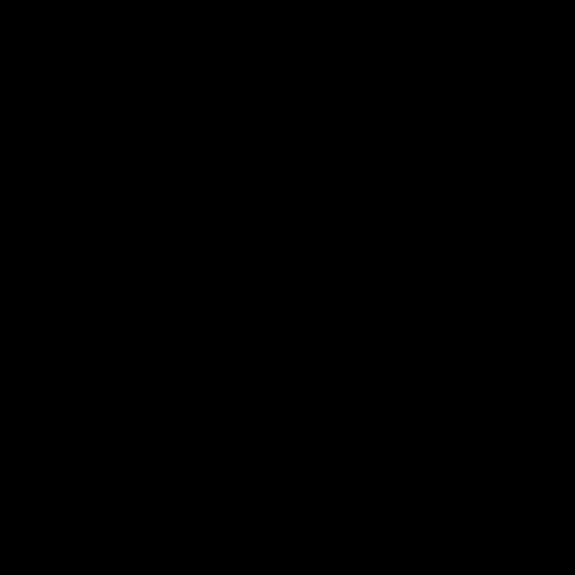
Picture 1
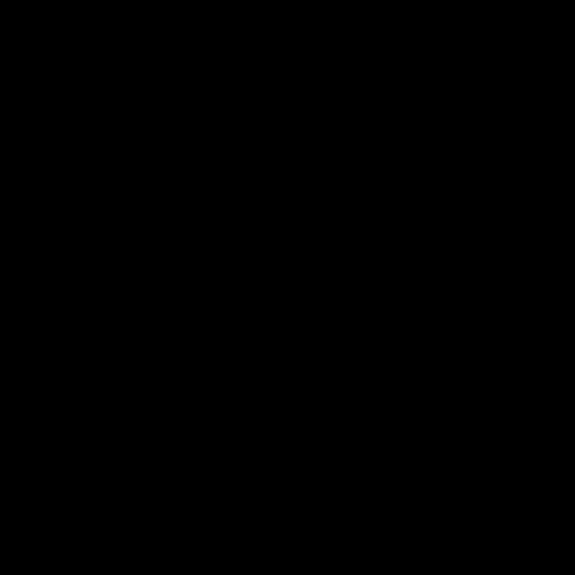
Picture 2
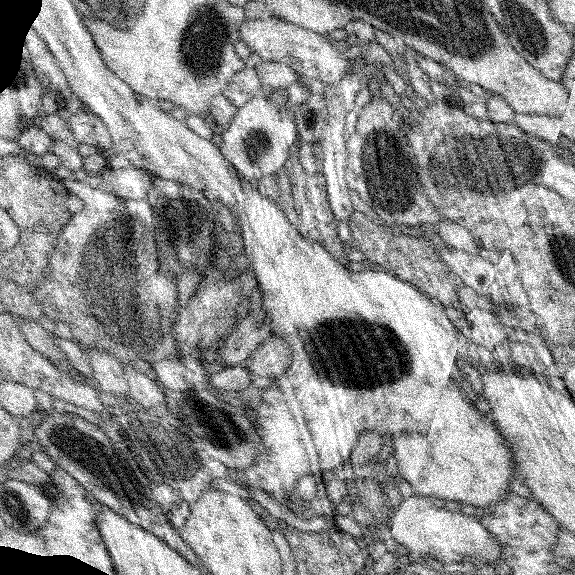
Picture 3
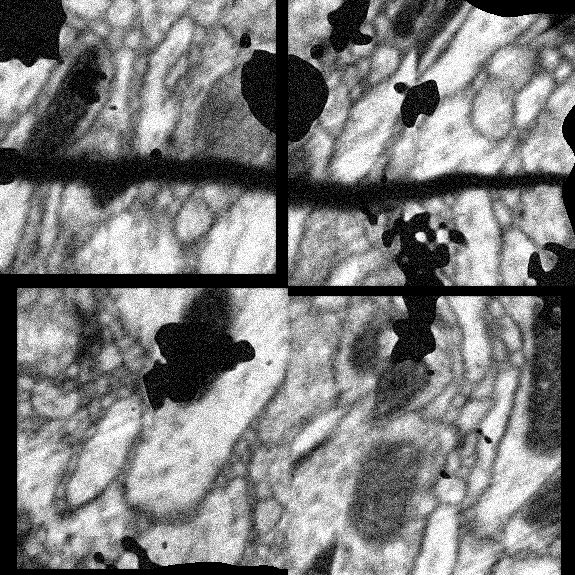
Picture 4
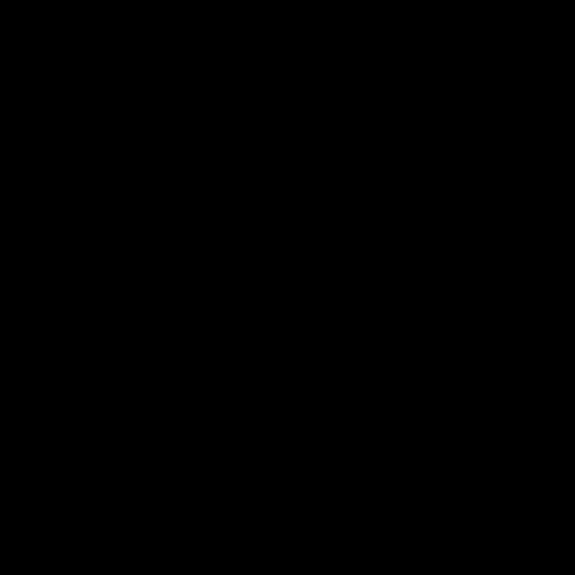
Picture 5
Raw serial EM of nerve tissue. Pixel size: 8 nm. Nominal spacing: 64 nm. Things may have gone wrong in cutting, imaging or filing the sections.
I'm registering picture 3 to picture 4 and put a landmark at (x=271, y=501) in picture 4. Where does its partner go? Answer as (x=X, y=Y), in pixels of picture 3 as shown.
(x=512, y=352)

